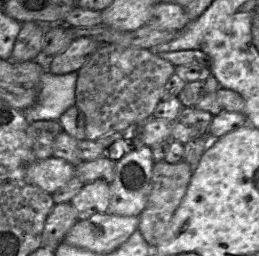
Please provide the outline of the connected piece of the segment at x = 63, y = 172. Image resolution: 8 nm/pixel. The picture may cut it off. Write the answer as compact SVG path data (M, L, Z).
M50 157L33 168L32 184L54 193L76 175L76 167L62 158Z

